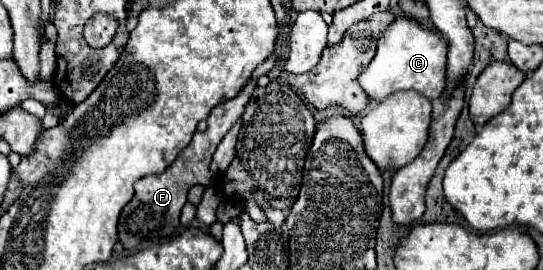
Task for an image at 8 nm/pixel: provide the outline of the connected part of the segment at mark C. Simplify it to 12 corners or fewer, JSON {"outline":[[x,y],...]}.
{"outline":[[399,17],[359,75],[373,101],[443,95],[447,41]]}

